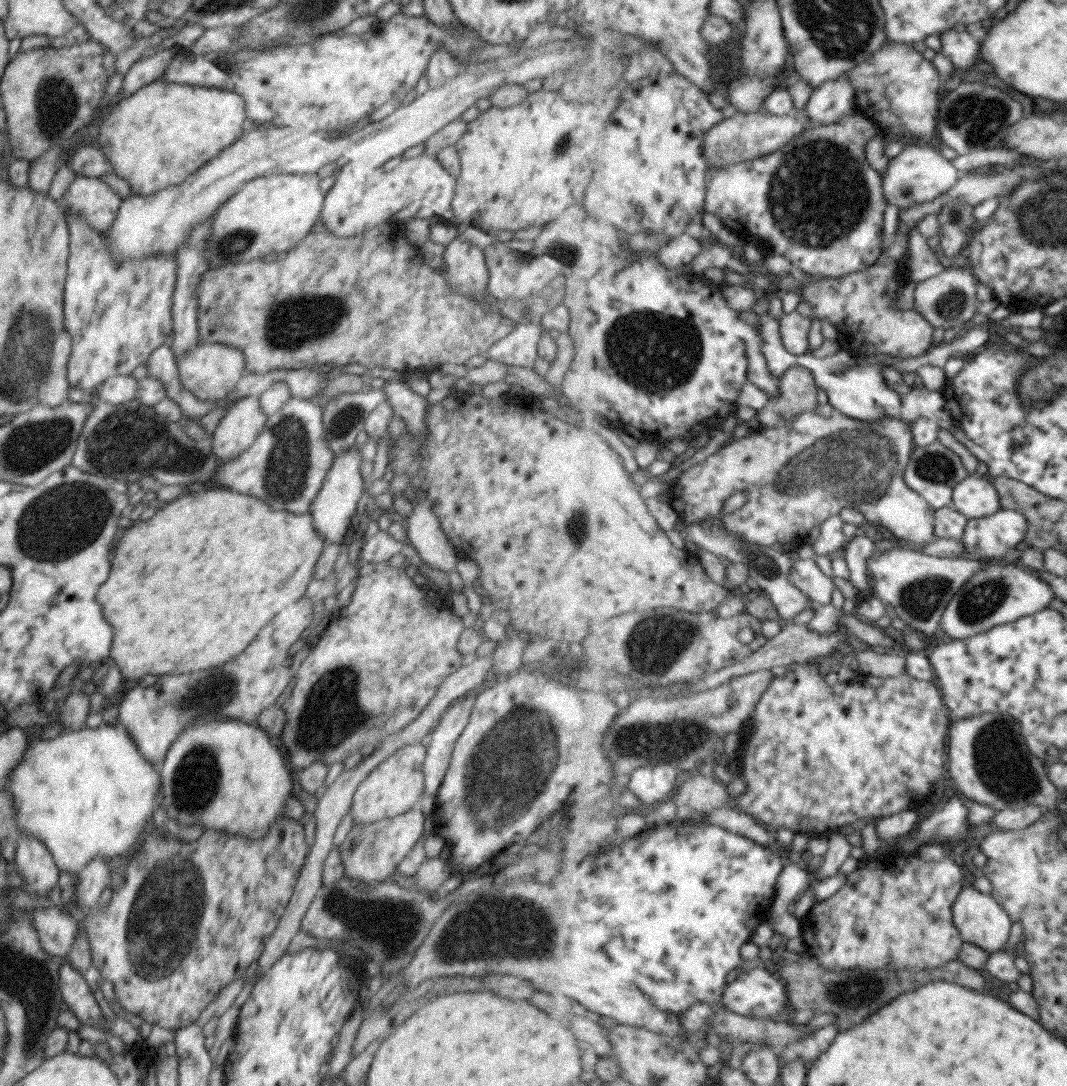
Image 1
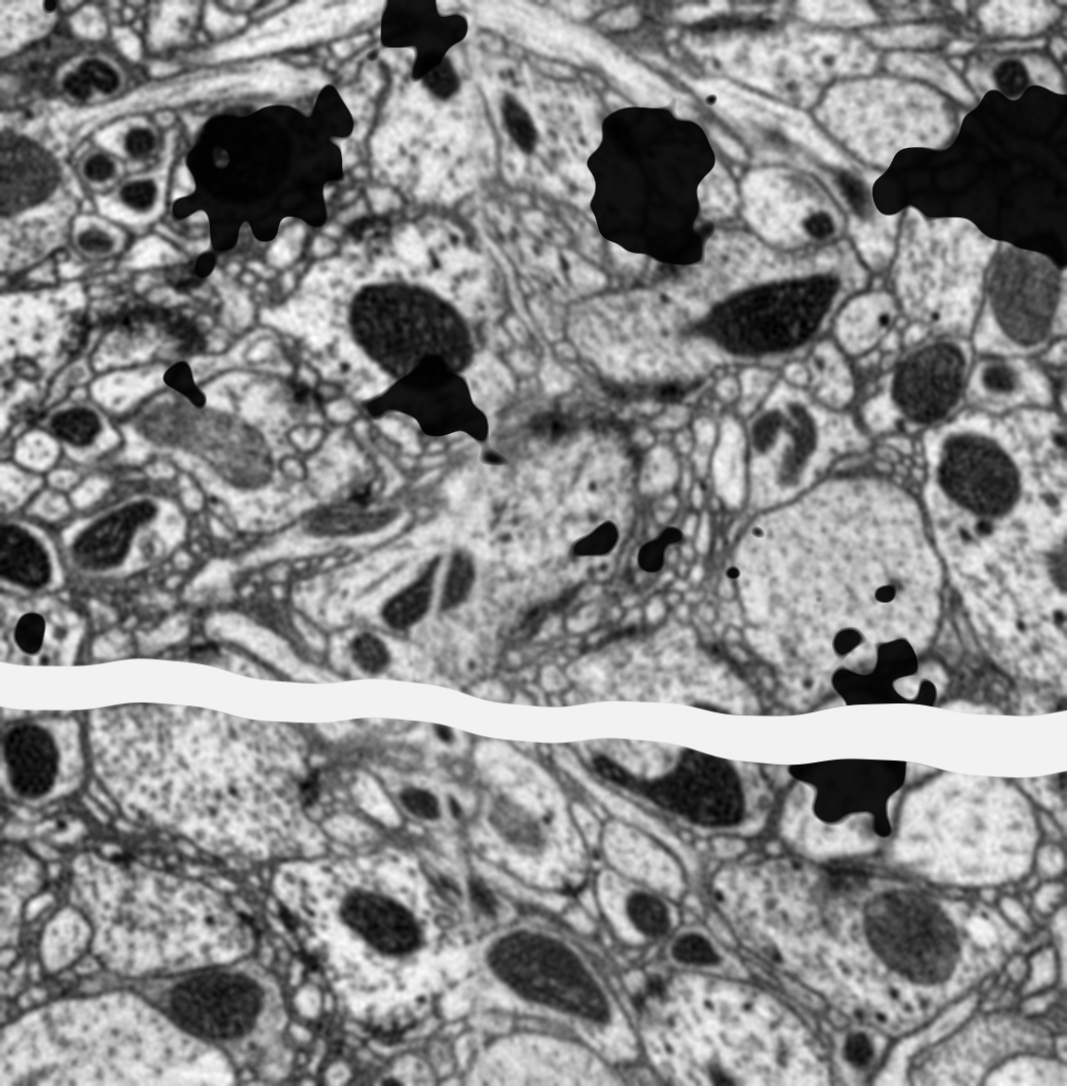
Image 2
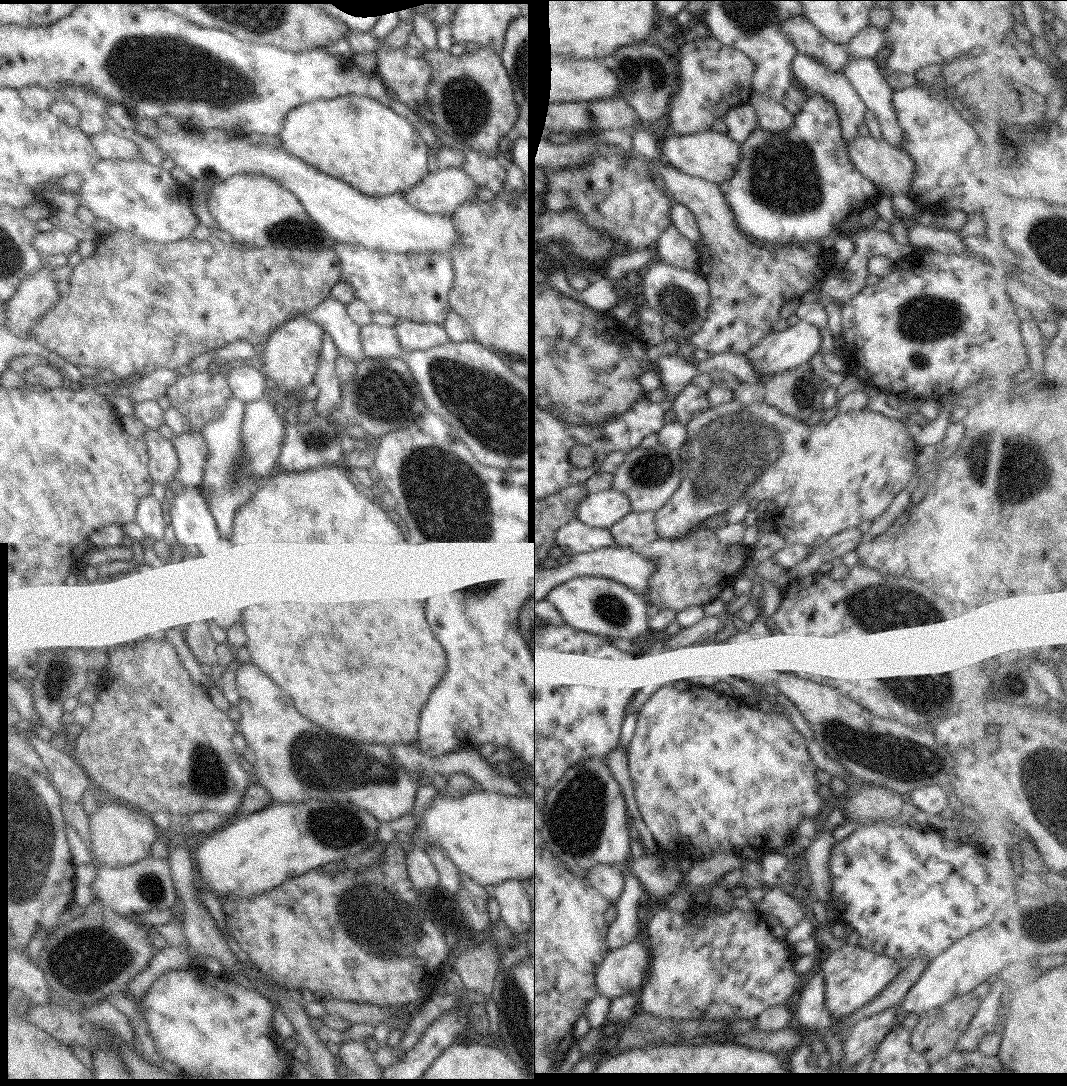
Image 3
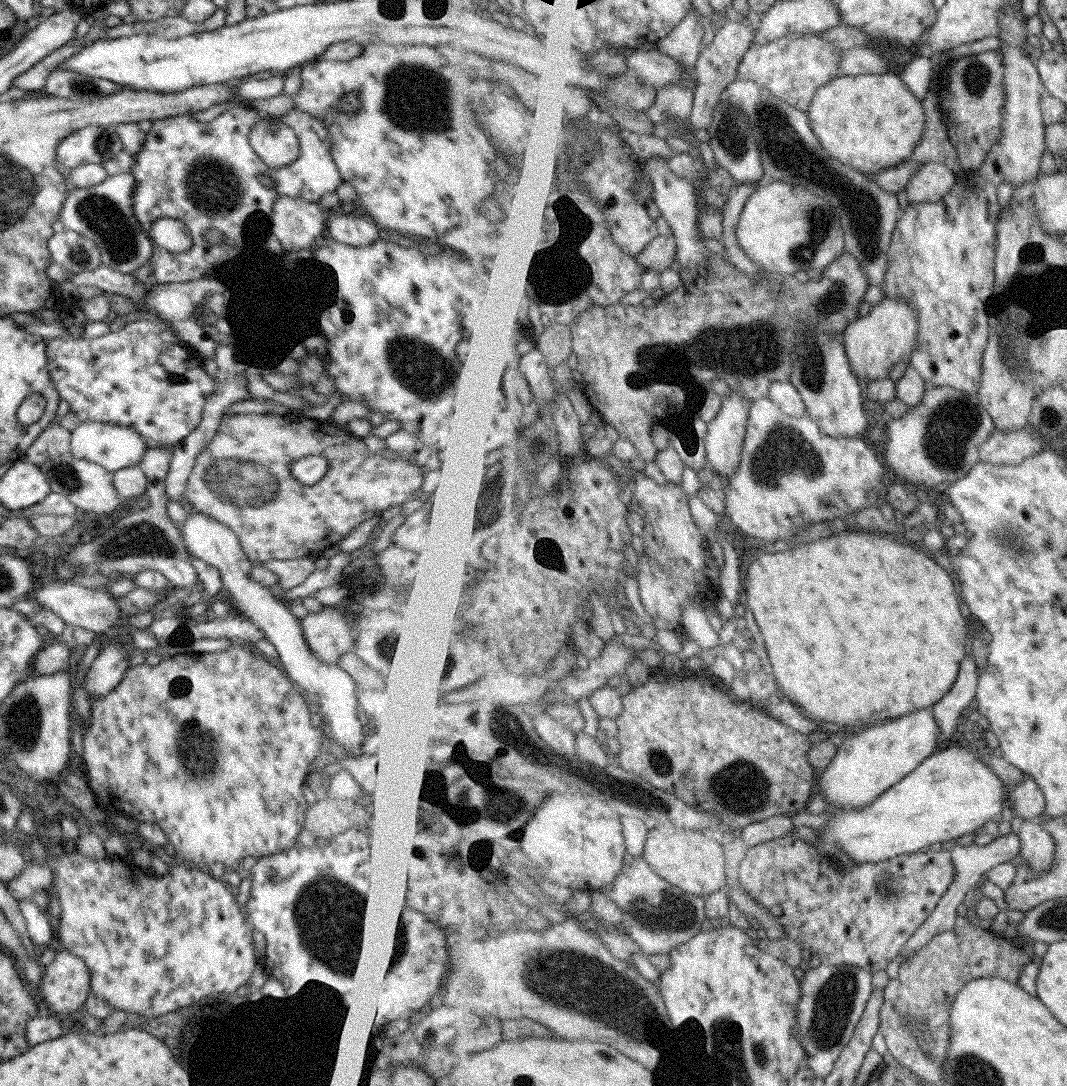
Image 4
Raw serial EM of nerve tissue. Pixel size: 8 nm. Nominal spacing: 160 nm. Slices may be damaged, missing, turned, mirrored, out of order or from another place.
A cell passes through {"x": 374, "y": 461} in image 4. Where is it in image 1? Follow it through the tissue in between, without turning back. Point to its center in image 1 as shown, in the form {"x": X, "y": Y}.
{"x": 795, "y": 477}

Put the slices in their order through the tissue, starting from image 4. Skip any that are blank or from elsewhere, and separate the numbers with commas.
4, 2, 1, 3

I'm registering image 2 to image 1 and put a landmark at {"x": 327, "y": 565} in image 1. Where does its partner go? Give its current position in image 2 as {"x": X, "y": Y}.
{"x": 734, "y": 583}

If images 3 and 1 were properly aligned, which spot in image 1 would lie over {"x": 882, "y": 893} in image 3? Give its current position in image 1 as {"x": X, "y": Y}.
{"x": 704, "y": 910}

